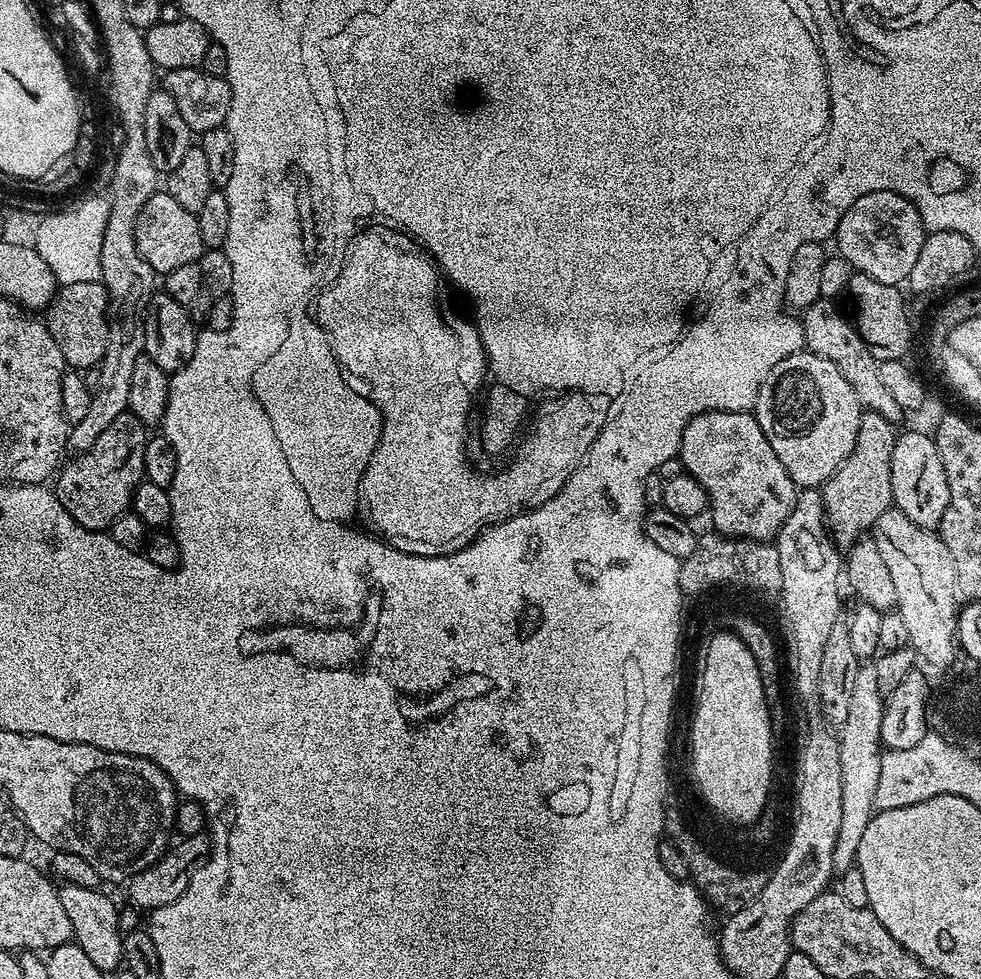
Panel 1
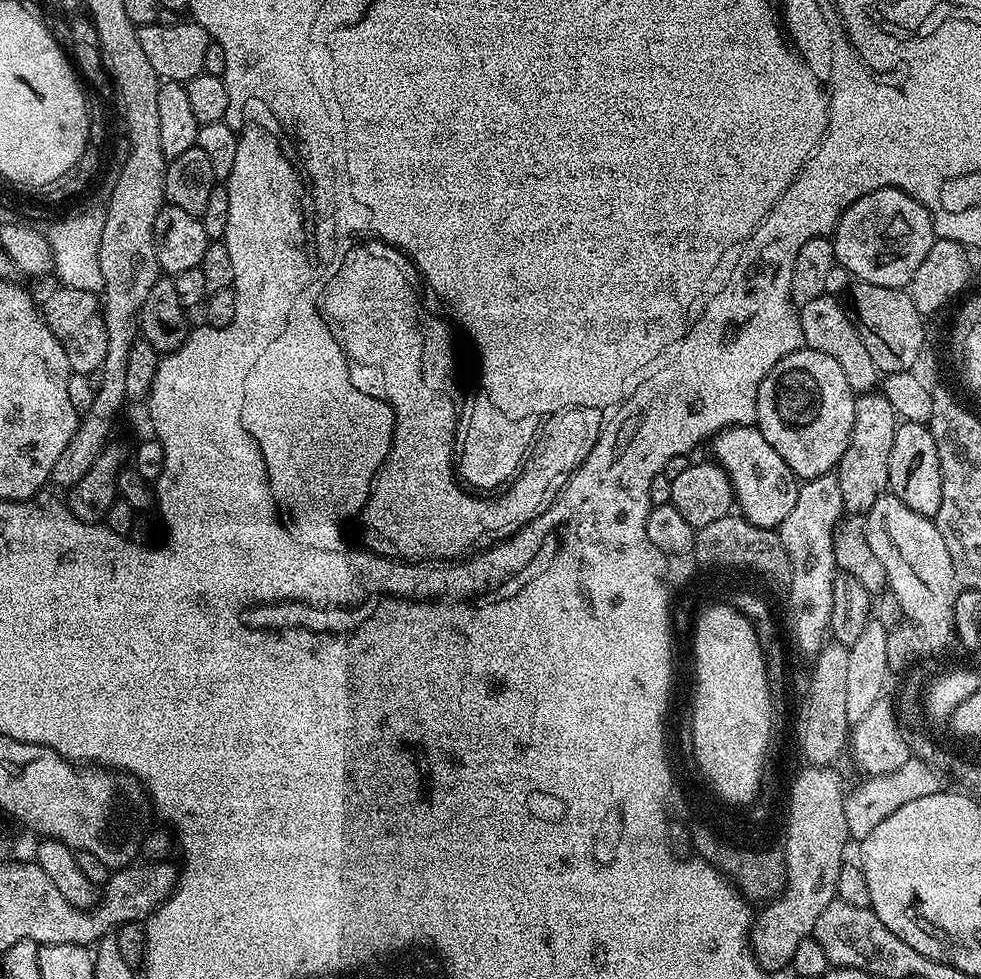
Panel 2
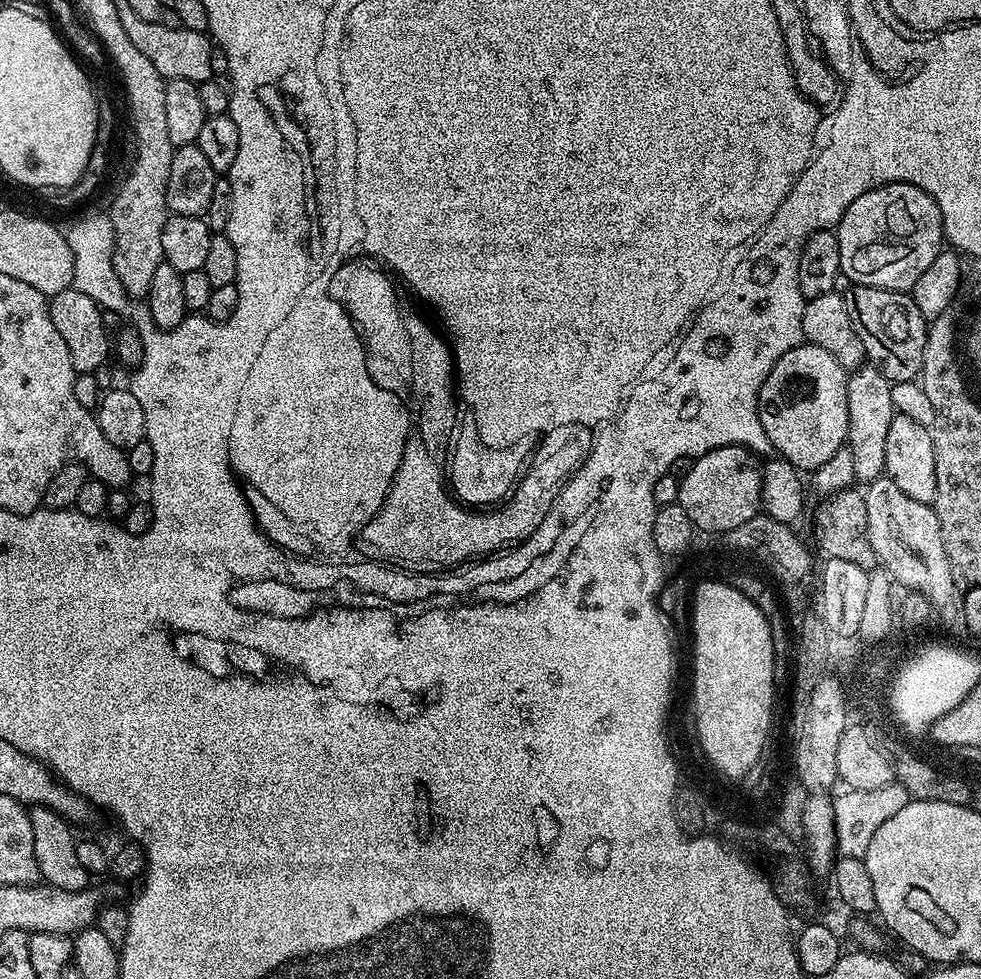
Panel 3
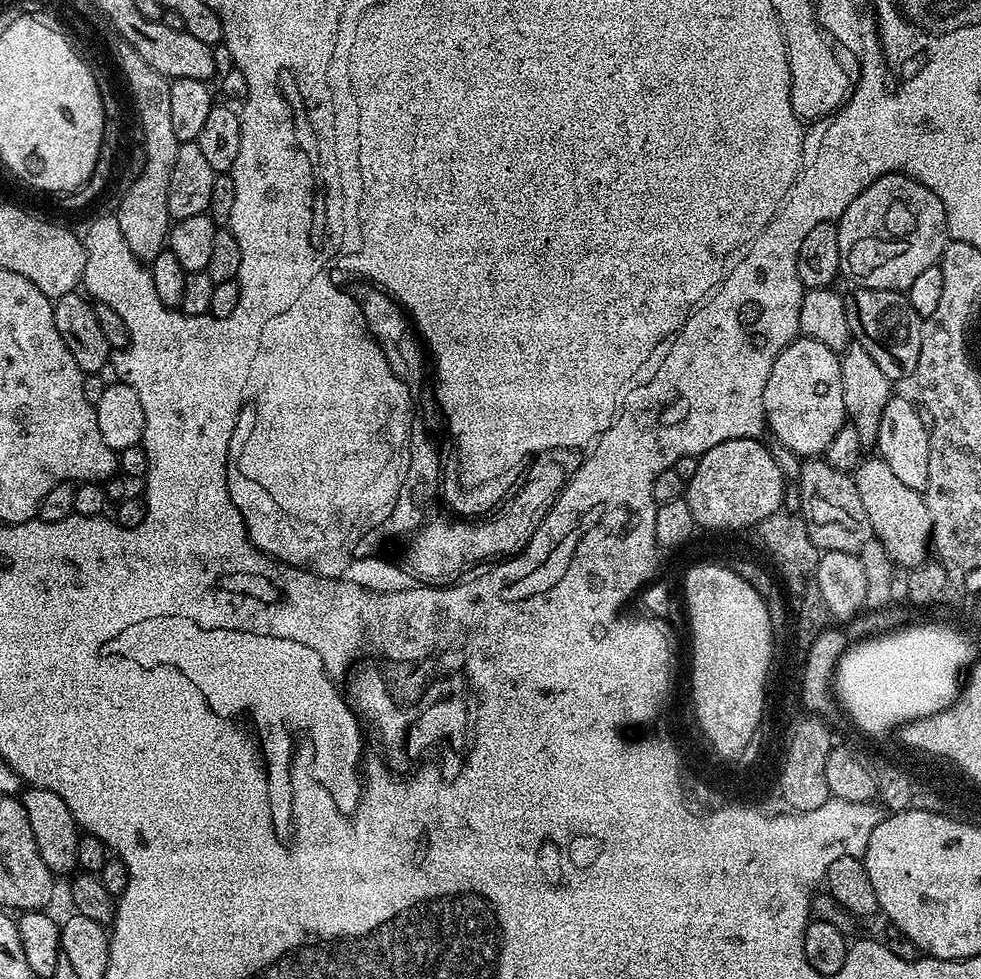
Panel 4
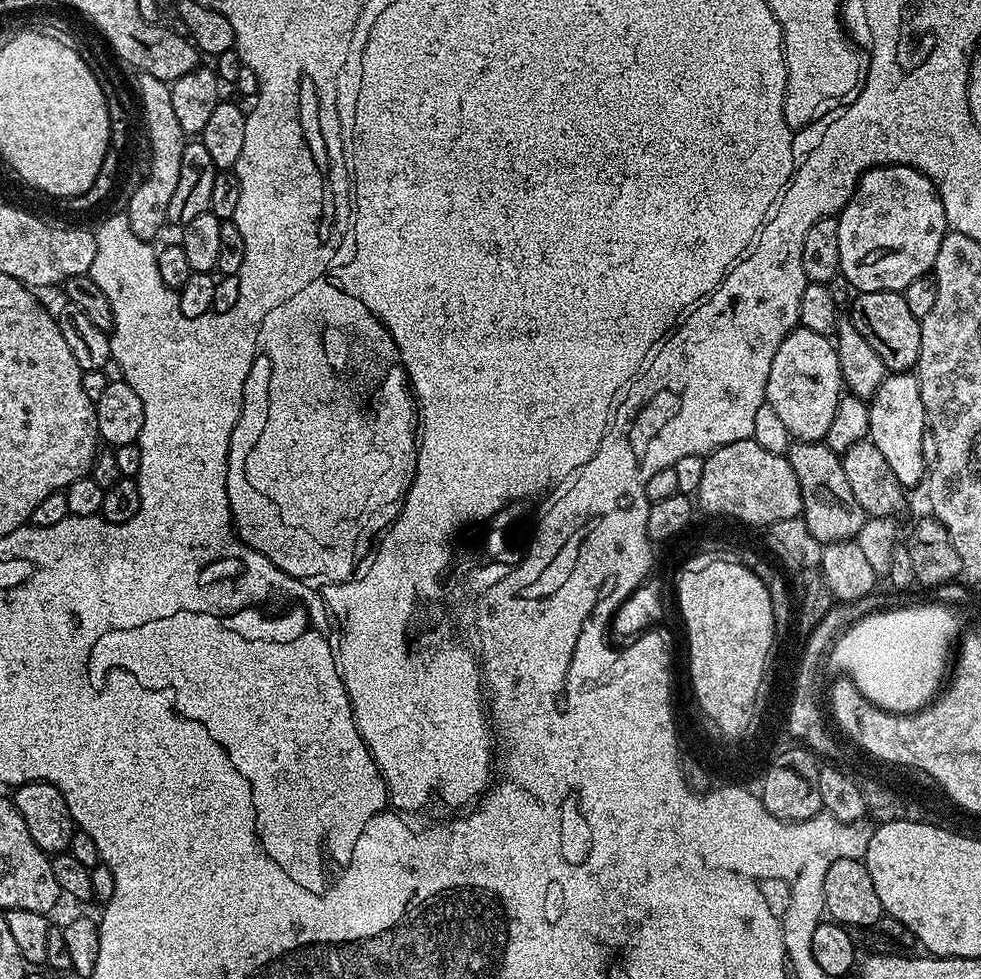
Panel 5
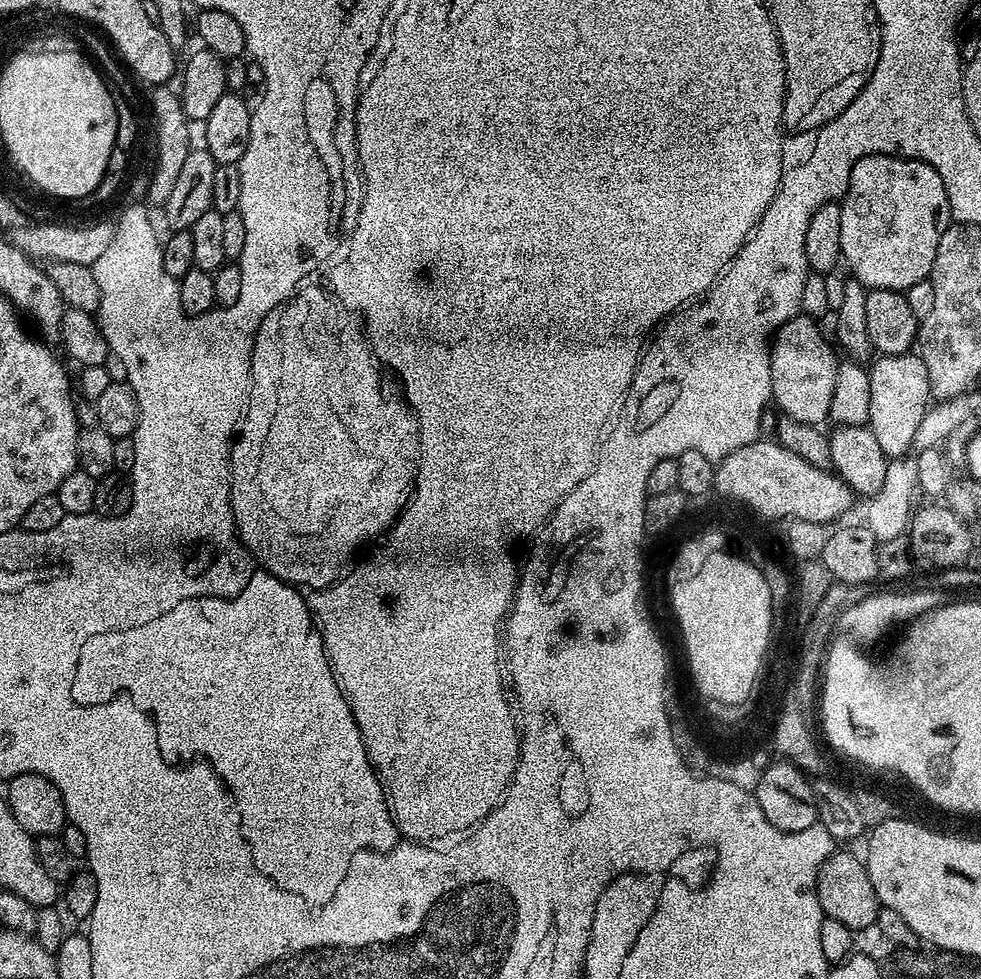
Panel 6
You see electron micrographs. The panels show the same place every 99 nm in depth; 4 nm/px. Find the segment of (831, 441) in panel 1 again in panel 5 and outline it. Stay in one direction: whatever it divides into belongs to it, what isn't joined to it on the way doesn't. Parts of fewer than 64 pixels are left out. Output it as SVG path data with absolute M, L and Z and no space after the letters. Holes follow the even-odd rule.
M799 326L778 346L774 362L770 362L770 378L766 382L764 399L767 407L772 407L776 420L796 440L823 441L834 410L842 395L842 381L835 343L814 330Z

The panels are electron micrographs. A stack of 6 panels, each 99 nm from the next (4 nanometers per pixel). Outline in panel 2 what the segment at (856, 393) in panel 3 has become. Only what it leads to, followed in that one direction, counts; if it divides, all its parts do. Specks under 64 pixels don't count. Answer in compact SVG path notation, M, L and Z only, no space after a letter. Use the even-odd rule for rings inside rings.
M873 390L857 395L854 406L854 430L850 434L846 454L842 454L834 472L842 486L845 513L867 514L876 499L889 491L890 450L894 446L897 423L897 414L883 391Z

